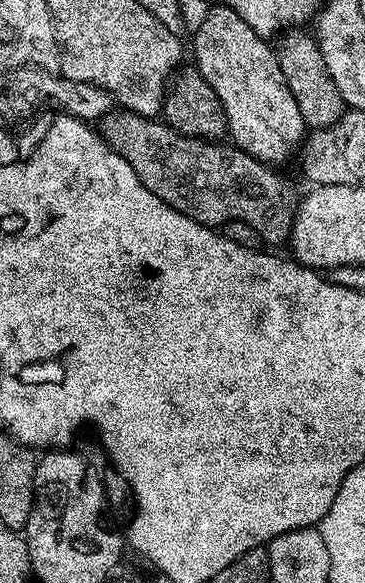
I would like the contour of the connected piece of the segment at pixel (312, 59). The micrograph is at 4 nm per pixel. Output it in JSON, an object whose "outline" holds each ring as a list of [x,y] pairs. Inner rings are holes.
{"outline":[[[301,27],[288,28],[277,37],[276,51],[280,70],[284,74],[284,82],[288,82],[288,90],[292,90],[292,98],[296,98],[300,106],[300,114],[307,129],[331,128],[347,111],[346,103],[340,90],[336,90],[336,82],[332,82],[332,74],[328,74],[328,66],[324,66],[324,54],[320,54],[317,39],[304,32]]]}

